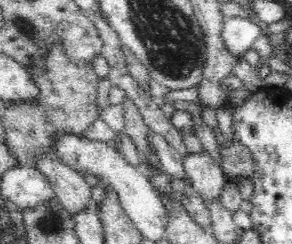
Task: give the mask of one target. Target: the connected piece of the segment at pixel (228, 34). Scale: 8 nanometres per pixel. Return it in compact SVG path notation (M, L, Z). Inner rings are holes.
M229 16L224 18L222 24L222 37L231 54L239 57L251 49L251 45L262 34L260 24L251 22L250 19L240 16Z

